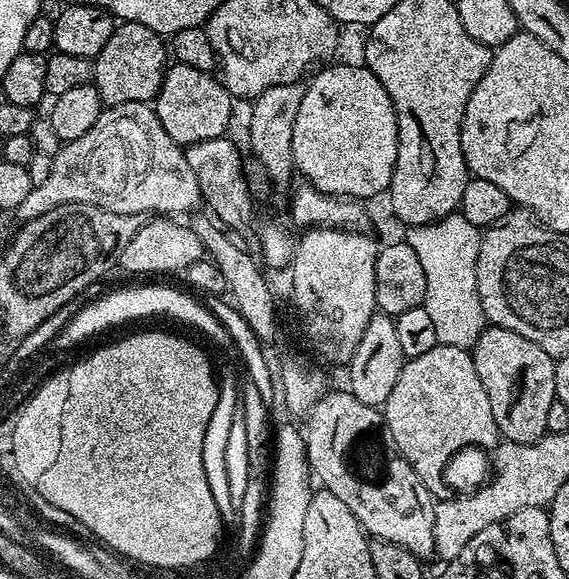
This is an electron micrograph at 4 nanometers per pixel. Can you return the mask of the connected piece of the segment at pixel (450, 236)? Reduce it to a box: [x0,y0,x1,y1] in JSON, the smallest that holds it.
[405,216,485,350]

